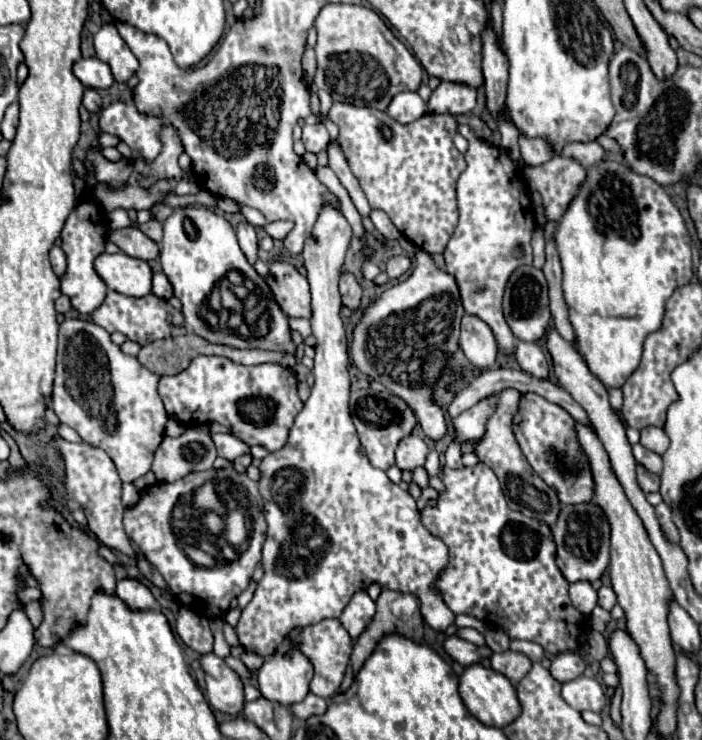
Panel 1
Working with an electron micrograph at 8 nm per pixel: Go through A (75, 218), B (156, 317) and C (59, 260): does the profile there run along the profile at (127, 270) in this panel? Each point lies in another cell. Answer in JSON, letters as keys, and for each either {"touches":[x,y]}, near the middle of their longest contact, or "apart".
{"A":{"touches":[96,271]},"B":{"touches":[128,295]},"C":"apart"}

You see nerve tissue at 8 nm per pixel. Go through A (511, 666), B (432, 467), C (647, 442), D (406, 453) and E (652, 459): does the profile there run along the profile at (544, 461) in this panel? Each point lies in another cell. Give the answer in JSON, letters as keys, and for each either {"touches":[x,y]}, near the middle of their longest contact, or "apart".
{"A":"apart","B":"apart","C":"apart","D":"apart","E":"apart"}

